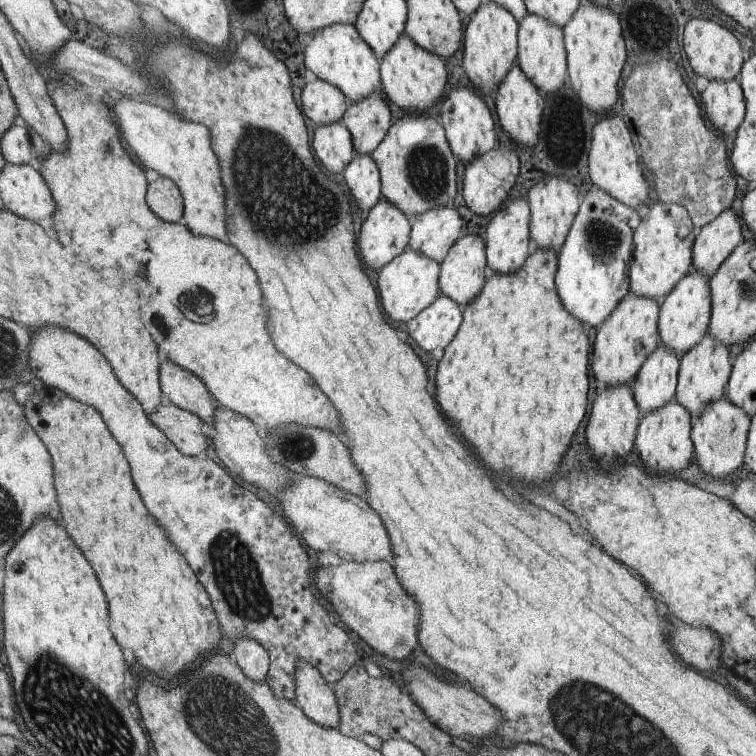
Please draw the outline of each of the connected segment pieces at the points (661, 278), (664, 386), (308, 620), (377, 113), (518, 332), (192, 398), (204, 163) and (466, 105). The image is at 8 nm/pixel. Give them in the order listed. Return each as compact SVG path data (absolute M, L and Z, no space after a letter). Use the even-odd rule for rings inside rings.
M658 202L643 211L635 230L630 292L637 297L663 300L688 276L693 263L692 242L695 242L692 223L689 212L682 205Z
M663 348L656 349L648 358L632 384L636 404L642 416L666 407L674 398L678 358Z
M46 325L32 330L31 343L27 346L27 366L34 373L36 378L40 378L42 382L52 388L60 389L62 392L68 393L68 396L74 397L77 401L82 401L87 405L92 405L98 409L103 416L103 420L107 423L107 427L118 441L120 448L123 449L123 455L127 457L127 461L132 467L132 476L134 477L135 485L140 489L140 496L143 496L144 504L148 510L154 514L156 520L165 528L167 535L173 540L173 543L179 548L179 551L187 558L189 565L196 572L198 579L207 592L211 594L211 599L215 605L217 615L220 619L220 624L224 628L224 632L234 640L240 637L250 637L259 642L269 654L269 671L265 680L271 685L273 692L276 692L277 697L284 697L296 703L295 695L295 668L298 667L298 662L302 659L310 661L324 676L329 683L338 683L344 678L344 675L354 667L354 642L350 640L350 636L338 626L334 616L326 610L322 612L322 604L316 600L314 592L312 592L312 584L310 584L310 564L308 564L308 554L302 548L300 540L296 538L296 534L292 532L292 527L287 523L287 520L281 515L276 514L272 508L268 508L262 500L258 500L250 490L234 484L234 480L230 478L230 474L216 464L214 460L198 460L194 456L188 456L179 451L175 444L162 432L149 418L145 412L143 405L136 400L136 397L128 392L127 388L119 381L115 375L115 369L111 367L110 361L89 341L86 337L80 336L78 333L72 332L70 329L62 328L56 325Z
M374 94L358 103L350 103L340 122L351 132L355 152L371 155L389 134L393 125L390 120L388 106Z
M537 249L519 270L520 272L512 273L512 276L502 276L499 273L494 273L480 296L463 309L462 326L459 328L455 340L445 348L443 358L438 363L436 400L440 400L440 408L444 408L444 414L448 416L448 420L452 420L456 424L458 432L468 440L468 444L472 444L474 452L480 456L482 464L488 470L494 470L494 474L504 474L514 482L520 482L520 484L526 484L529 488L537 489L539 484L546 482L548 478L552 478L552 474L560 468L560 464L562 464L560 460L564 458L564 454L570 446L570 440L576 434L576 428L586 418L586 410L588 410L586 394L590 390L590 382L588 382L590 342L588 342L588 336L584 334L585 326L582 326L575 316L570 316L558 300L559 293L555 284L555 276L559 270L558 254L551 250ZM520 430L524 430L528 434L526 440L522 440L522 442L520 442Z
M166 359L160 367L160 388L166 398L181 409L192 411L202 422L213 424L214 408L210 404L206 385L195 373Z
M112 95L116 99L114 112L123 130L124 140L135 152L140 164L154 169L159 176L170 177L183 193L183 218L194 236L212 237L228 242L227 196L222 181L219 157L211 143L207 125L185 121L176 112L146 104L133 96Z
M454 87L449 95L442 100L443 110L439 112L439 119L447 129L448 140L451 141L452 152L459 157L460 162L469 165L480 155L496 149L498 138L494 128L494 118L488 106L468 88Z

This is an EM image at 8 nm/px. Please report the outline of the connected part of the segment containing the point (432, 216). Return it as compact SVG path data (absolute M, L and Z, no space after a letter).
M440 207L413 218L411 249L439 265L460 240L462 220L454 207Z

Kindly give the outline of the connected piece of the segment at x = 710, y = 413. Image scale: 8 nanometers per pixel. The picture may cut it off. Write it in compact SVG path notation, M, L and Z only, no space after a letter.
M727 394L709 405L707 410L694 420L692 431L696 462L700 470L716 478L726 478L743 466L750 425L751 418L741 408L734 406L727 399Z

